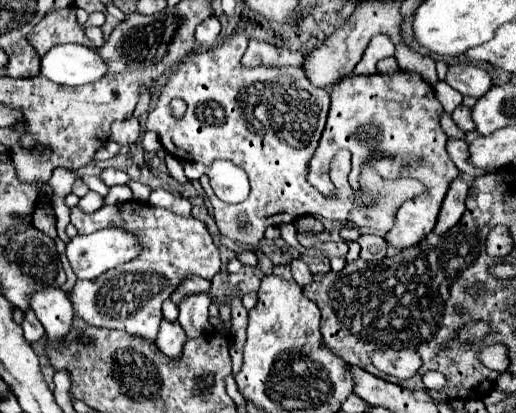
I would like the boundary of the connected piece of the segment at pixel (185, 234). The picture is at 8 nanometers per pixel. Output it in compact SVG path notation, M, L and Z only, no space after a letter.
M123 202L103 206L95 214L85 214L79 208L73 208L71 224L79 234L95 232L105 226L119 226L143 240L143 252L137 260L105 272L93 282L77 282L73 286L71 304L75 314L93 326L121 328L129 334L155 340L161 322L161 304L175 292L177 284L187 274L197 274L211 280L221 268L219 248L215 246L205 224L193 216L179 216L171 210L141 202Z

